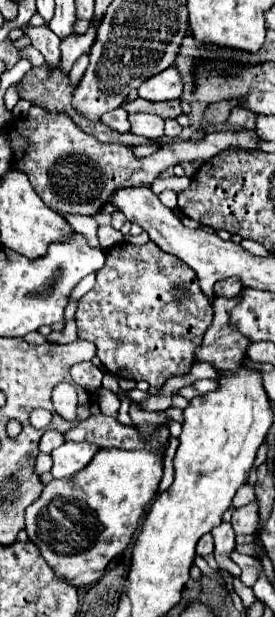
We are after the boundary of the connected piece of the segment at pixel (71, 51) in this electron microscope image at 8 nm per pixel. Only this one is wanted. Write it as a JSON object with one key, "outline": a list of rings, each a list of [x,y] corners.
{"outline":[[[99,19],[91,21],[89,25],[89,31],[83,33],[83,35],[67,35],[61,39],[61,69],[63,73],[69,73],[73,63],[81,57],[81,55],[87,55],[93,41],[95,41],[95,29],[99,25]]]}

